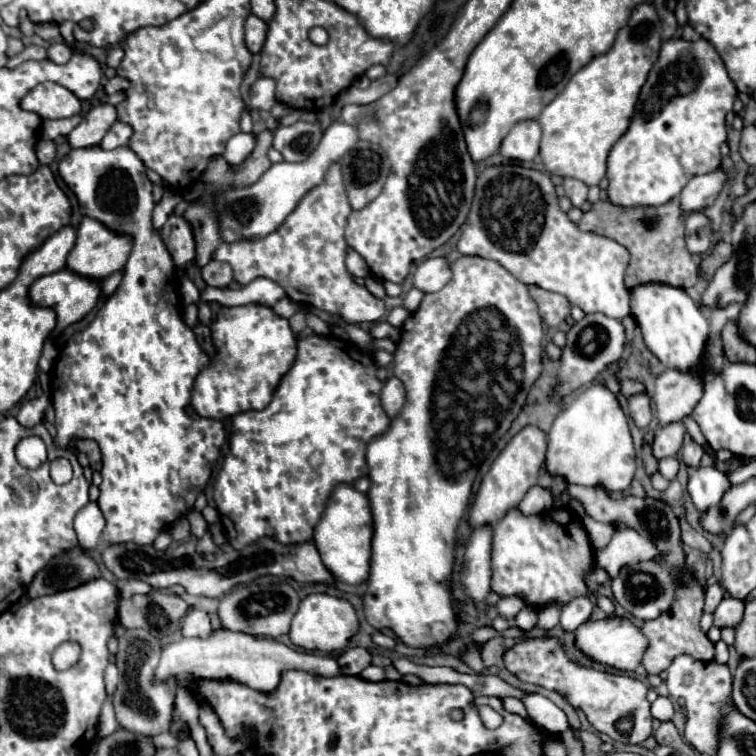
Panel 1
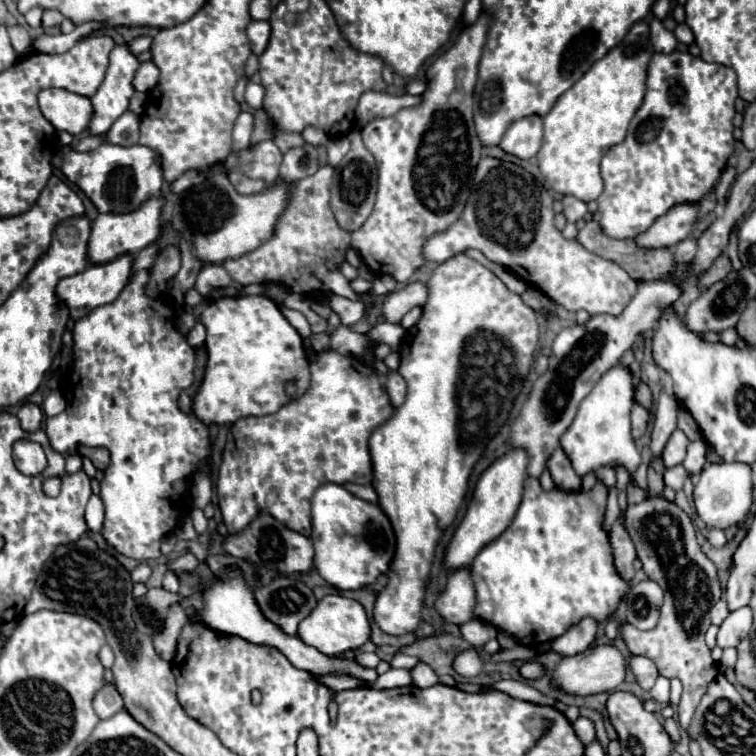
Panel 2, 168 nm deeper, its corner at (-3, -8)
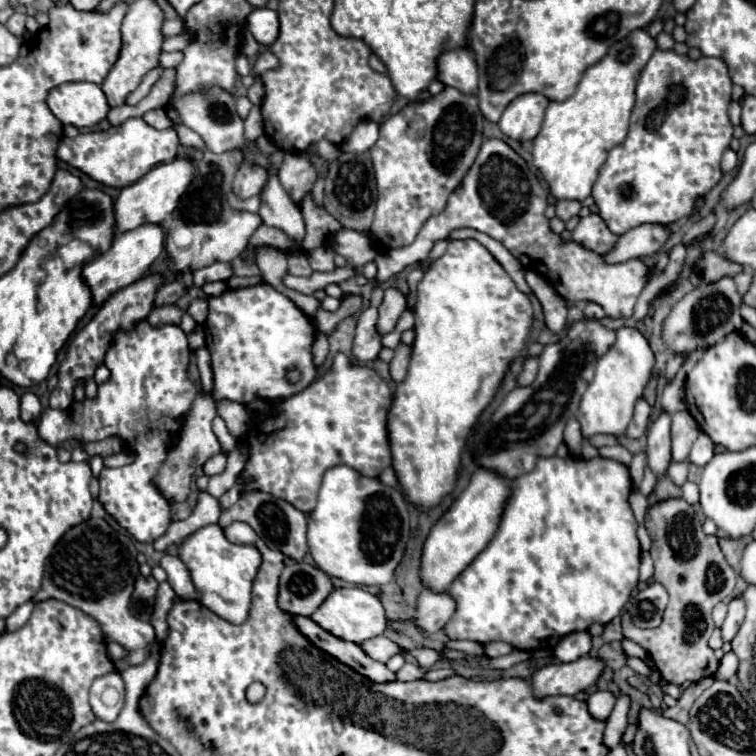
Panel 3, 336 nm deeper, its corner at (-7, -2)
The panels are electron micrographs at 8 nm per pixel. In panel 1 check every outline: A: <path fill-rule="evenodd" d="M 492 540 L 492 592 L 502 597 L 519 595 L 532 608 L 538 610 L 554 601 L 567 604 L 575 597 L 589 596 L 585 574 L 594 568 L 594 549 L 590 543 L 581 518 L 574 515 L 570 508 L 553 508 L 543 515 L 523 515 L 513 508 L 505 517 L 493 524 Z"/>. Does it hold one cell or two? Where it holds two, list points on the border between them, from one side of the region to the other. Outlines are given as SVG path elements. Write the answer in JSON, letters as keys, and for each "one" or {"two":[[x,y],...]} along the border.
{"A":"one"}

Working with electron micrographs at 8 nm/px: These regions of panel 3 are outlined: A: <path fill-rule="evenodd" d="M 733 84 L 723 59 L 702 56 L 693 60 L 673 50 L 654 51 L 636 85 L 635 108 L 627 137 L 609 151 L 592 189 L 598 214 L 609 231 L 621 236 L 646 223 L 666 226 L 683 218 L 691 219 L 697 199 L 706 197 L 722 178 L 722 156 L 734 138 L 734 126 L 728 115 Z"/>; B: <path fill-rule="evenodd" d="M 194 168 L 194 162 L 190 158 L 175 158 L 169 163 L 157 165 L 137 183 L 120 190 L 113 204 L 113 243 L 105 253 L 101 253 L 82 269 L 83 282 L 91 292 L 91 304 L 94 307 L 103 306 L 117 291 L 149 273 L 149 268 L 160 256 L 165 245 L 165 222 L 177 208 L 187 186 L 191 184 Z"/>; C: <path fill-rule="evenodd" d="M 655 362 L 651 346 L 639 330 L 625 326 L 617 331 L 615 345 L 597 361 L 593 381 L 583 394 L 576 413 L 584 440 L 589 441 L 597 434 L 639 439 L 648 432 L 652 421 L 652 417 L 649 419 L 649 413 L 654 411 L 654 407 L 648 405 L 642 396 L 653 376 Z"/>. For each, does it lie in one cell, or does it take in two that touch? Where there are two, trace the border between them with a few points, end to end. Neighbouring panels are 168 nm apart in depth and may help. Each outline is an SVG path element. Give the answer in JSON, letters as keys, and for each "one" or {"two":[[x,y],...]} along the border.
{"A":"one","B":{"two":[[164,225],[145,222],[114,236]]},"C":{"two":[[641,398],[633,407],[632,417],[626,426],[625,435]]}}

